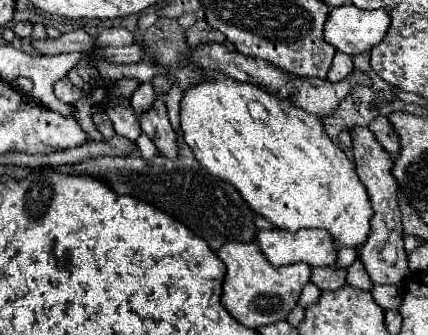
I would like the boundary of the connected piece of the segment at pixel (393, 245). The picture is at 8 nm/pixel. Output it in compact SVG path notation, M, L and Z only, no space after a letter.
M353 126L349 132L351 132L351 140L353 140L353 156L355 156L357 176L365 184L369 198L371 198L371 206L375 210L375 216L371 218L371 234L369 234L369 240L365 242L365 246L361 248L359 258L361 258L373 284L399 286L403 282L403 278L409 274L409 268L407 268L407 254L403 250L401 212L397 206L397 182L391 174L393 160L379 146L379 142L373 138L369 128Z

